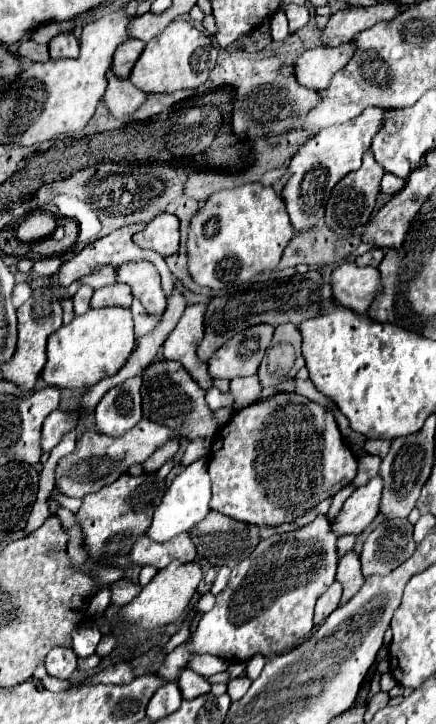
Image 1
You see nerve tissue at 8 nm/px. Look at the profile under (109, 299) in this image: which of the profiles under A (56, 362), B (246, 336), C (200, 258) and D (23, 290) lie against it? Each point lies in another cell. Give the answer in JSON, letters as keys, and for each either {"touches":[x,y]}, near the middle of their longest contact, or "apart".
{"A":{"touches":[111,306]},"B":"apart","C":"apart","D":"apart"}

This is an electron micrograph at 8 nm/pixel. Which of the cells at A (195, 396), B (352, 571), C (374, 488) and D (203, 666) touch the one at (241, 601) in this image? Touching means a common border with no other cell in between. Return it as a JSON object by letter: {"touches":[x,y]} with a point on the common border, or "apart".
{"A":"apart","B":{"touches":[336,569]},"C":{"touches":[331,529]},"D":{"touches":[207,653]}}

